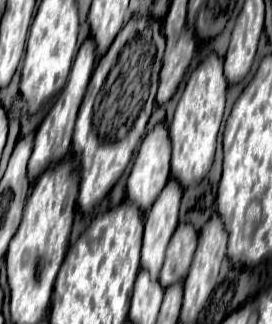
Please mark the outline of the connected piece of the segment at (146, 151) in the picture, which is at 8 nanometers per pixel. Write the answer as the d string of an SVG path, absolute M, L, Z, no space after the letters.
M161 122L143 136L127 178L127 198L141 210L147 210L165 186L169 178L169 158L169 130L167 124Z

